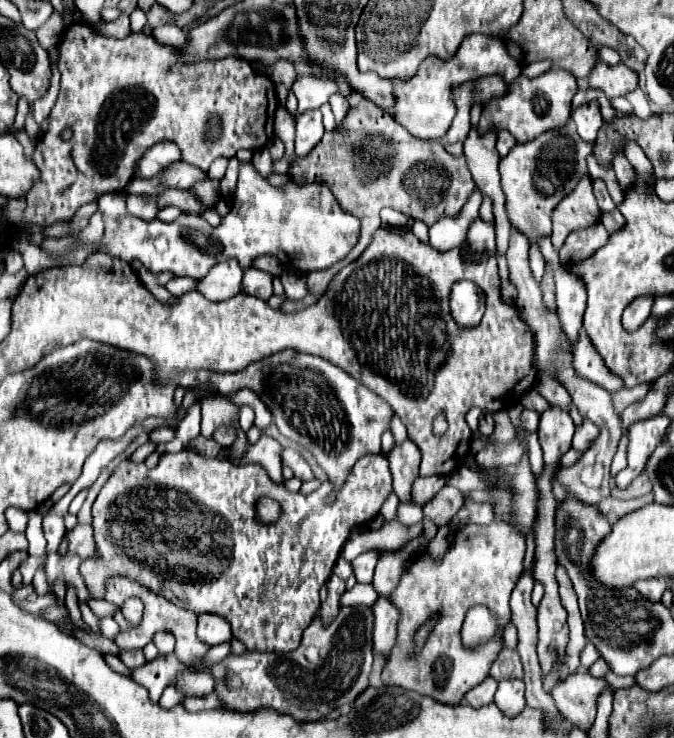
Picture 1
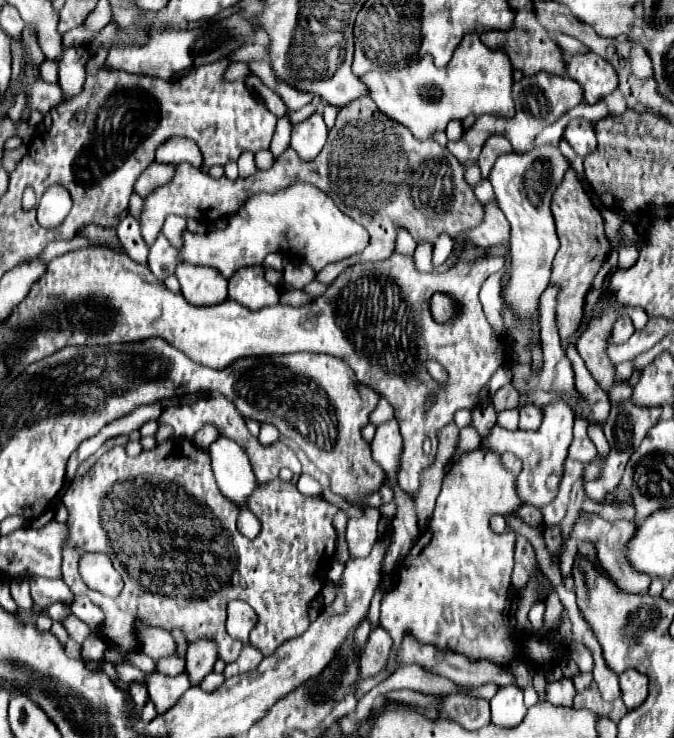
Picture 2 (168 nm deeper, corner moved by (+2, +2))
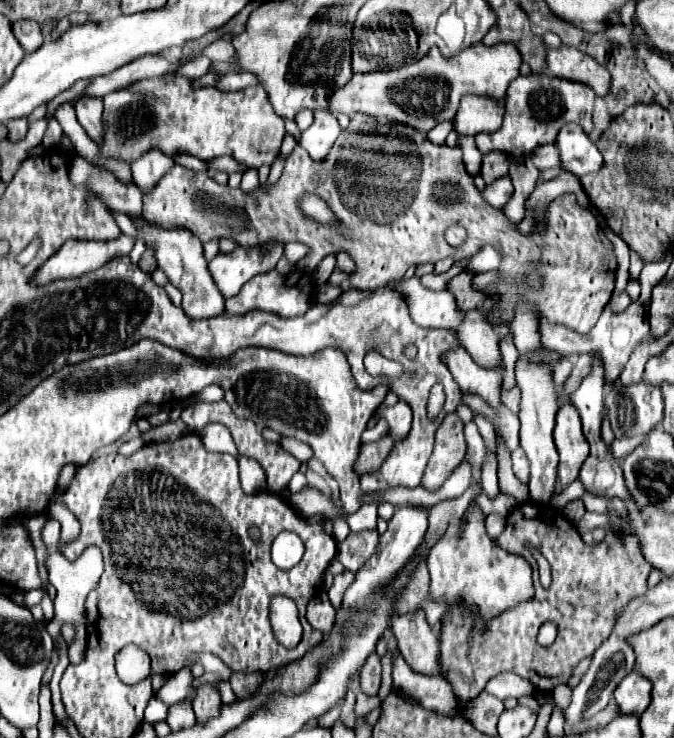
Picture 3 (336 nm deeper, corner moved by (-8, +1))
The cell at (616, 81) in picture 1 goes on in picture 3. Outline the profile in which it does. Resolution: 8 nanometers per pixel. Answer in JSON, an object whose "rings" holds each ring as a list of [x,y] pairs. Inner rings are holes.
{"rings":[[[560,46],[546,50],[546,72],[556,78],[566,78],[590,86],[598,96],[606,96],[610,90],[610,74],[594,58],[582,54],[576,48]]]}

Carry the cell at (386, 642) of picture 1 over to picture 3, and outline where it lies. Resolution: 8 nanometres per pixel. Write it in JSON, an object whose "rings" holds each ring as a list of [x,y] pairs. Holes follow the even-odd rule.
{"rings":[[[372,654],[366,664],[360,670],[360,688],[366,696],[376,696],[378,688],[380,688],[380,658],[376,654]]]}

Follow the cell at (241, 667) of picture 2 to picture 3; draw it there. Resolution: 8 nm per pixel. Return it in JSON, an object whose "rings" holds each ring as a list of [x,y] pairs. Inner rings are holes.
{"rings":[[[234,672],[232,680],[230,680],[234,694],[242,700],[244,700],[244,696],[250,696],[250,692],[256,690],[262,682],[264,682],[264,674],[260,674],[260,672],[252,672],[252,674]]]}

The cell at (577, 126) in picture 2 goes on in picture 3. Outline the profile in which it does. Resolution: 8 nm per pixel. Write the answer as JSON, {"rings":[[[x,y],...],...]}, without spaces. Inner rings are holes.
{"rings":[[[578,124],[562,126],[556,138],[556,148],[560,152],[562,168],[578,178],[602,168],[602,154]]]}

